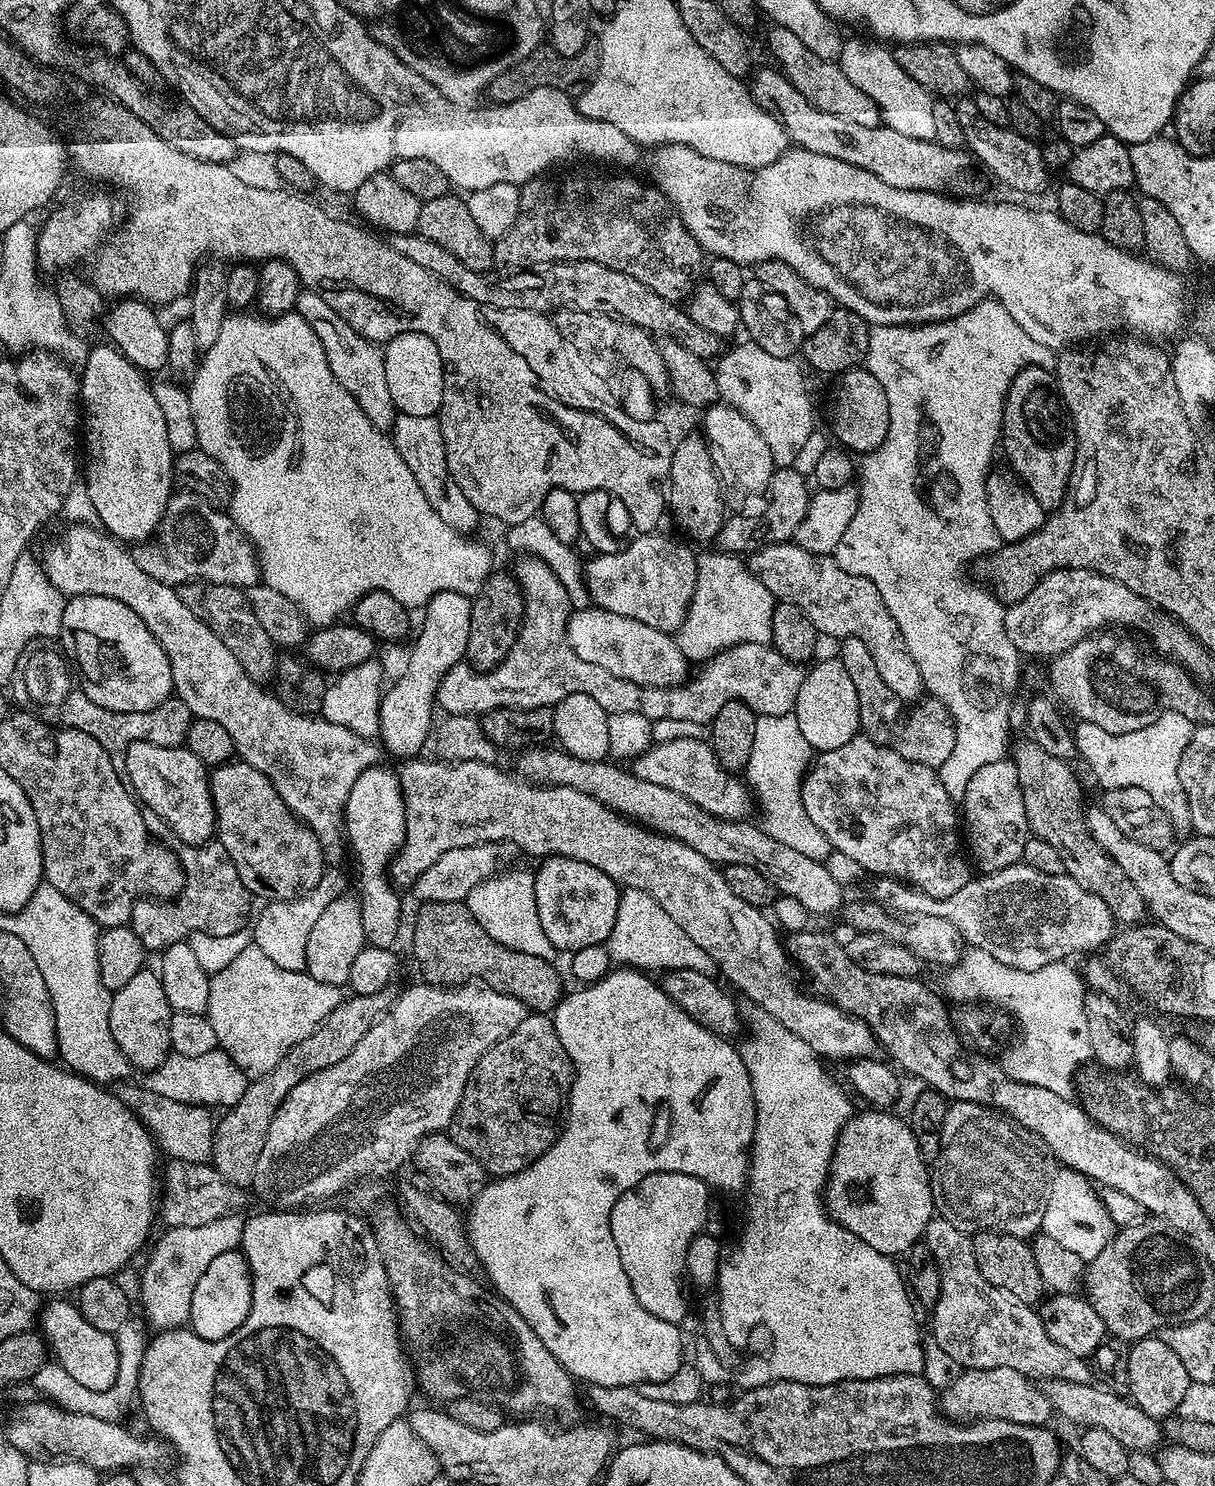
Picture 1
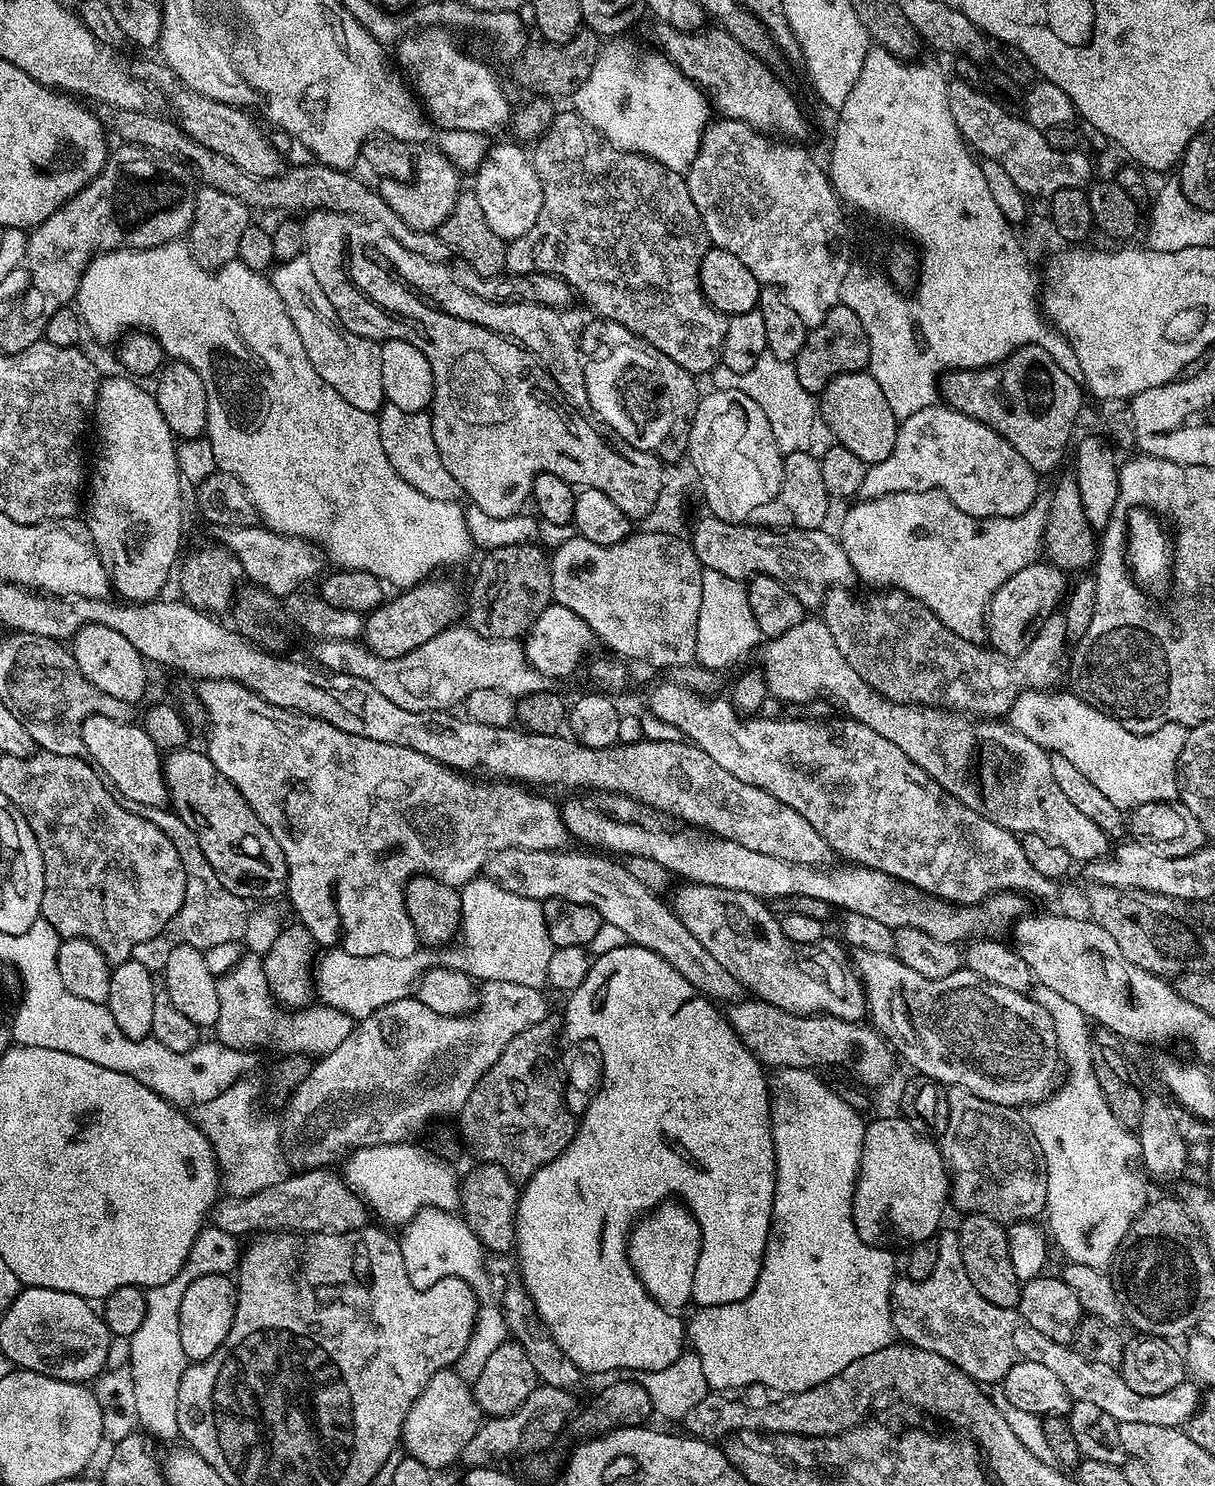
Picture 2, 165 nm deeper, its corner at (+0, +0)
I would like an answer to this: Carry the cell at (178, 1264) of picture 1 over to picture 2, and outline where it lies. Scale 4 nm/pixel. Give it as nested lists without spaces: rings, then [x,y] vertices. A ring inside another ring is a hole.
[[[206,1226],[197,1233],[194,1246],[189,1248],[187,1260],[180,1265],[174,1278],[166,1280],[162,1286],[147,1289],[146,1319],[142,1326],[129,1337],[129,1367],[132,1372],[135,1389],[135,1402],[139,1427],[153,1439],[172,1440],[180,1436],[177,1418],[178,1386],[188,1361],[182,1350],[179,1337],[179,1315],[182,1297],[186,1289],[197,1278],[208,1274],[229,1275],[239,1267],[242,1255],[238,1250],[239,1241],[226,1231],[215,1226]]]

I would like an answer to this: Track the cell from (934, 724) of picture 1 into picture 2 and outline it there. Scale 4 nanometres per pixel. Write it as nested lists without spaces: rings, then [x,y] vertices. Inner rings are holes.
[[[829,588],[822,601],[822,619],[842,658],[854,666],[858,678],[878,695],[896,704],[935,706],[960,714],[984,711],[983,715],[988,718],[1003,717],[1004,704],[1012,704],[1020,695],[1020,684],[1028,680],[1024,672],[1016,672],[1017,684],[1012,684],[1012,668],[1004,664],[1004,656],[983,643],[958,638],[958,634],[946,627],[934,610],[918,602],[918,598],[905,592],[880,590],[869,600],[859,600],[854,593],[847,588]]]

